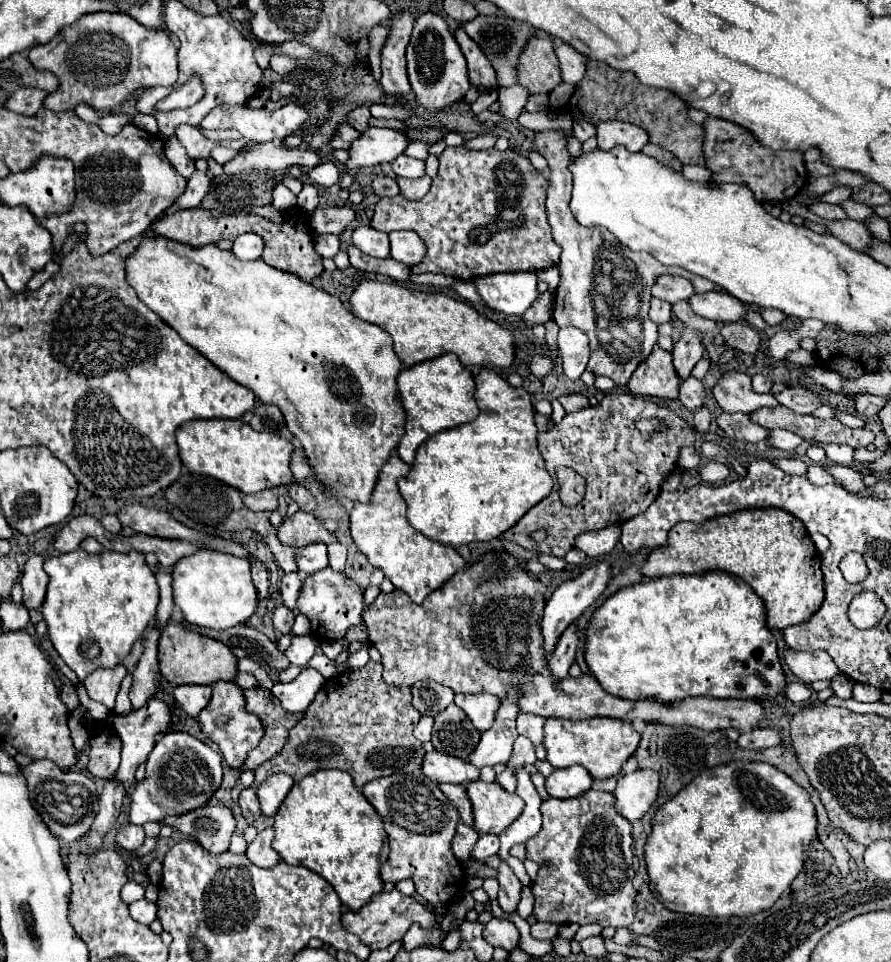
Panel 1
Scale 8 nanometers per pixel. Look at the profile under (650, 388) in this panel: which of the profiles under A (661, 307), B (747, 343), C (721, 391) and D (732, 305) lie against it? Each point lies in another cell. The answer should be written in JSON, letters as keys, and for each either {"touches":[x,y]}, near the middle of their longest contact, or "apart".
{"A":"apart","B":"apart","C":"apart","D":"apart"}

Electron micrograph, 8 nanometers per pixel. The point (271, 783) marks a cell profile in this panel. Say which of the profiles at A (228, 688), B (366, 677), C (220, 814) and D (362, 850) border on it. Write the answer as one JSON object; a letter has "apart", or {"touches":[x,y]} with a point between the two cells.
{"A":"apart","B":{"touches":[263,781]},"C":"apart","D":{"touches":[283,799]}}

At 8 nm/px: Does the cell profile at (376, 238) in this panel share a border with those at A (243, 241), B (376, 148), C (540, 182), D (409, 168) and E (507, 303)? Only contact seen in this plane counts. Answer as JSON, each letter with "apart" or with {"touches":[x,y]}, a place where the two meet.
{"A":"apart","B":"apart","C":{"touches":[378,229]},"D":"apart","E":"apart"}

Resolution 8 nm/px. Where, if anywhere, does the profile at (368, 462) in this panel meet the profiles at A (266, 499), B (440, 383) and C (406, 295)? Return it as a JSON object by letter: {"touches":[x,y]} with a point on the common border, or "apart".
{"A":"apart","B":{"touches":[401,407]},"C":{"touches":[379,327]}}

